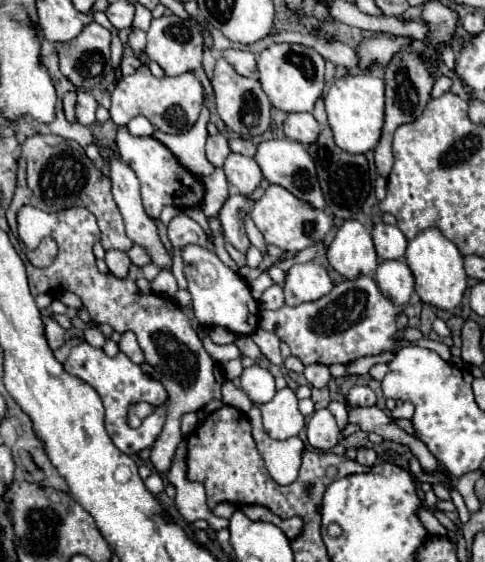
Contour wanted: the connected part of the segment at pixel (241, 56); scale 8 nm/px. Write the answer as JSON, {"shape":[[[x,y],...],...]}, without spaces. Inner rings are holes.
{"shape":[[[224,50],[222,56],[238,74],[254,74],[256,72],[256,56],[248,50]]]}

